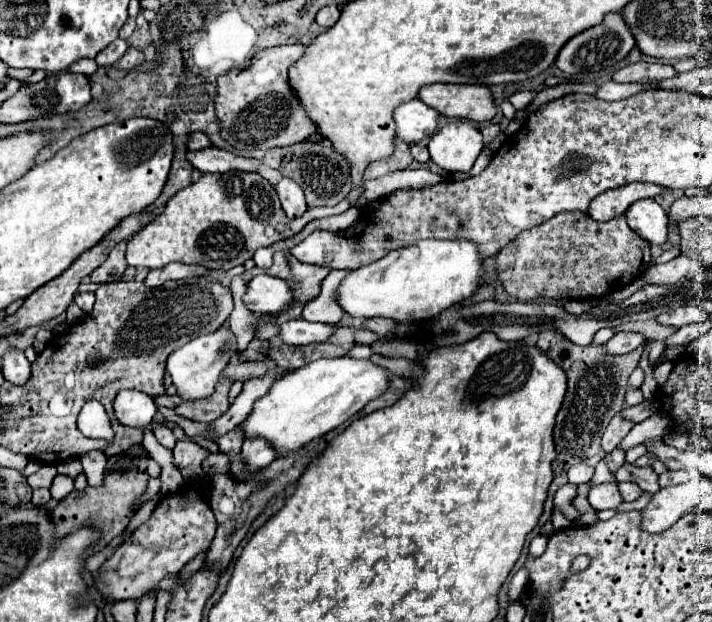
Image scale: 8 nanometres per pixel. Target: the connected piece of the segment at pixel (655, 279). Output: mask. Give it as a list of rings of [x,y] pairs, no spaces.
[[[678,255],[676,259],[664,265],[650,265],[646,275],[650,285],[672,285],[684,279],[690,271],[690,259],[686,255]]]

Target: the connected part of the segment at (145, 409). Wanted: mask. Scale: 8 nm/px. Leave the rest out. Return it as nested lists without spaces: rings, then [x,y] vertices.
[[[134,389],[120,391],[114,399],[114,415],[122,425],[144,429],[144,439],[150,439],[150,431],[146,427],[156,415],[156,405],[150,395]]]

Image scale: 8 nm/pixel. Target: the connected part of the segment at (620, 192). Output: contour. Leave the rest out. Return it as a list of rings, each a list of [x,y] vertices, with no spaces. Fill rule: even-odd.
[[[632,183],[632,185],[616,187],[592,199],[588,213],[594,221],[610,221],[616,215],[622,215],[634,201],[656,197],[660,193],[664,193],[664,189],[652,183]]]

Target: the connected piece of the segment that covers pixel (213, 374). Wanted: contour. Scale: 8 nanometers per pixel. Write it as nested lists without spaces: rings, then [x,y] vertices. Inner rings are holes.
[[[220,327],[214,333],[202,335],[180,347],[176,353],[168,357],[168,367],[166,371],[172,377],[172,383],[176,387],[176,395],[184,401],[196,401],[196,399],[206,399],[214,393],[216,383],[224,371],[224,367],[230,363],[232,355],[236,349],[236,337],[228,327]]]

